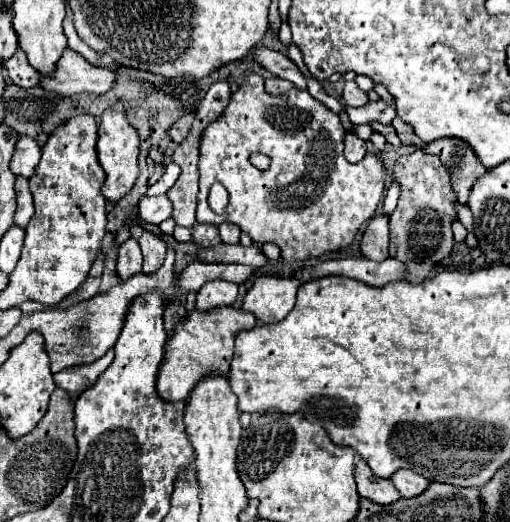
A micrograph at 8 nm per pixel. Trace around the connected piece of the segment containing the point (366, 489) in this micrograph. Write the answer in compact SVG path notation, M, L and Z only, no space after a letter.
M359 460L355 466L355 480L357 480L359 494L377 504L391 504L399 498L393 482L375 476L363 460Z

